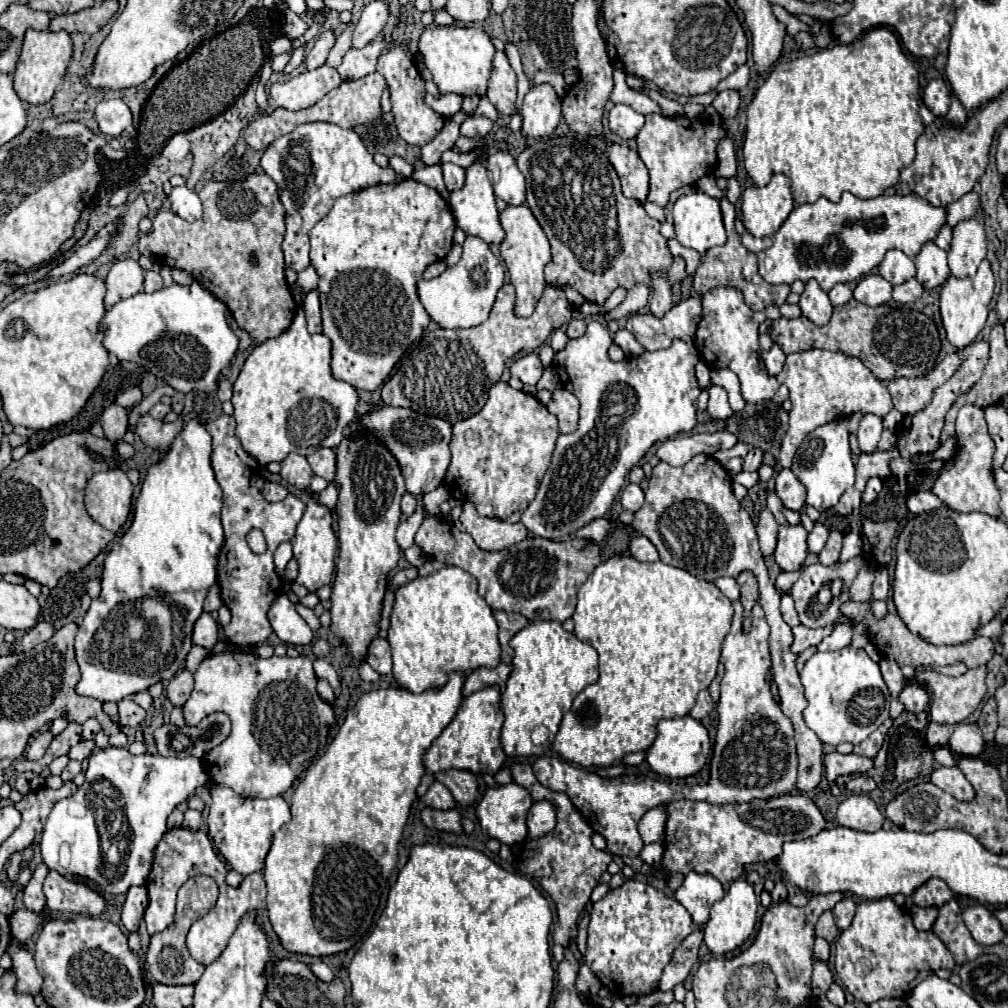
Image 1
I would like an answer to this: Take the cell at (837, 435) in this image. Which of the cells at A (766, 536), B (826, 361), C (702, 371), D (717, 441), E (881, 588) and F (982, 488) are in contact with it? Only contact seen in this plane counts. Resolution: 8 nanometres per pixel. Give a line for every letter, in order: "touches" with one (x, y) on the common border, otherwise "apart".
A: apart
B: touches (810, 432)
C: apart
D: apart
E: apart
F: apart

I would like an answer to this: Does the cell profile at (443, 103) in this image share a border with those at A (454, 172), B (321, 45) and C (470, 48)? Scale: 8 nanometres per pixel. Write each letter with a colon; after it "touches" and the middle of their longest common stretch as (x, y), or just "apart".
A: apart
B: apart
C: touches (453, 92)

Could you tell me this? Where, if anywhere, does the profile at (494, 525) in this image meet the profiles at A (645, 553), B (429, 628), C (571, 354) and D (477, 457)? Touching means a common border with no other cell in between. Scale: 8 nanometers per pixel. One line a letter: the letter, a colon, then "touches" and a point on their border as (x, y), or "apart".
A: apart
B: apart
C: touches (525, 526)
D: touches (481, 515)

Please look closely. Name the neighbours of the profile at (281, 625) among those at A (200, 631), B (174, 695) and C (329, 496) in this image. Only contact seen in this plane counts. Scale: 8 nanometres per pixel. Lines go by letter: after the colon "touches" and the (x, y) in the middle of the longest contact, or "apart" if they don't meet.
A: apart
B: apart
C: apart

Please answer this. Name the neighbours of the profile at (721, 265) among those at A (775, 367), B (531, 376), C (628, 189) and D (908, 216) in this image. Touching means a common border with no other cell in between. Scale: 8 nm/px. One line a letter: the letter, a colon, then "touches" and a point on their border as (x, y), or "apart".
A: apart
B: apart
C: apart
D: touches (763, 278)

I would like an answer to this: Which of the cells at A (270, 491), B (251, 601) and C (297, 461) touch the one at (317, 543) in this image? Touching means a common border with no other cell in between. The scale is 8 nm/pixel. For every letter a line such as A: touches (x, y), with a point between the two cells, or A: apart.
A: touches (279, 482)
B: touches (301, 515)
C: touches (289, 483)

